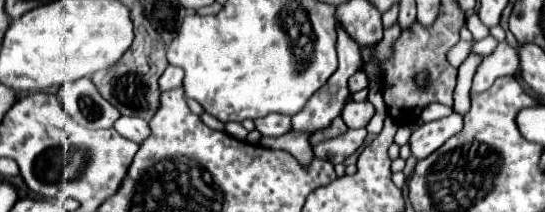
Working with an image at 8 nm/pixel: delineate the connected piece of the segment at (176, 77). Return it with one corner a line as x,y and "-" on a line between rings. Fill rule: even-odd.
169,65
165,69
165,73
161,75
161,79
159,79
159,89
169,91
169,89
177,89
181,85
183,85
183,71
179,67

